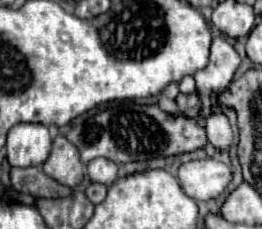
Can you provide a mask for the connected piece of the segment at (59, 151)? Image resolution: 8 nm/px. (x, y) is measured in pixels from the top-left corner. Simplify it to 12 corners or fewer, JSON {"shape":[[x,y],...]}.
{"shape":[[56,136],[44,172],[74,188],[84,178],[78,148]]}

